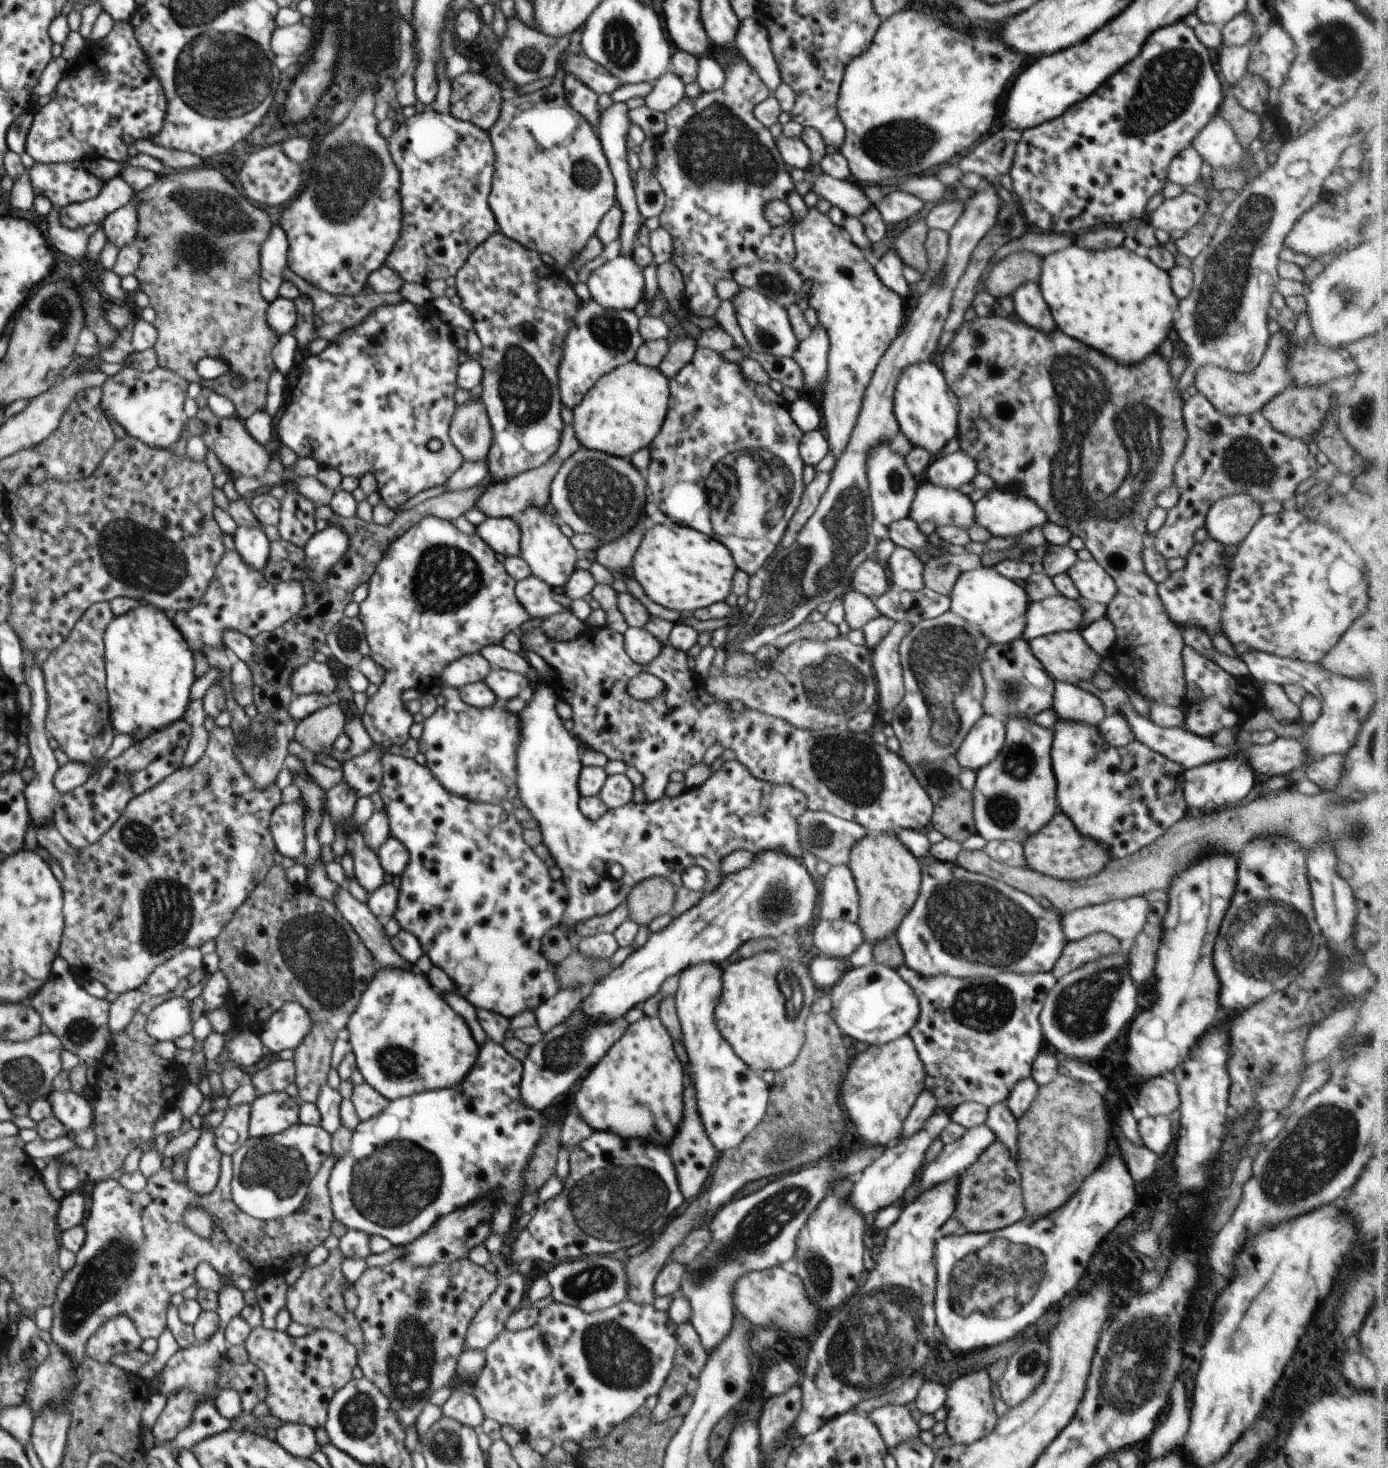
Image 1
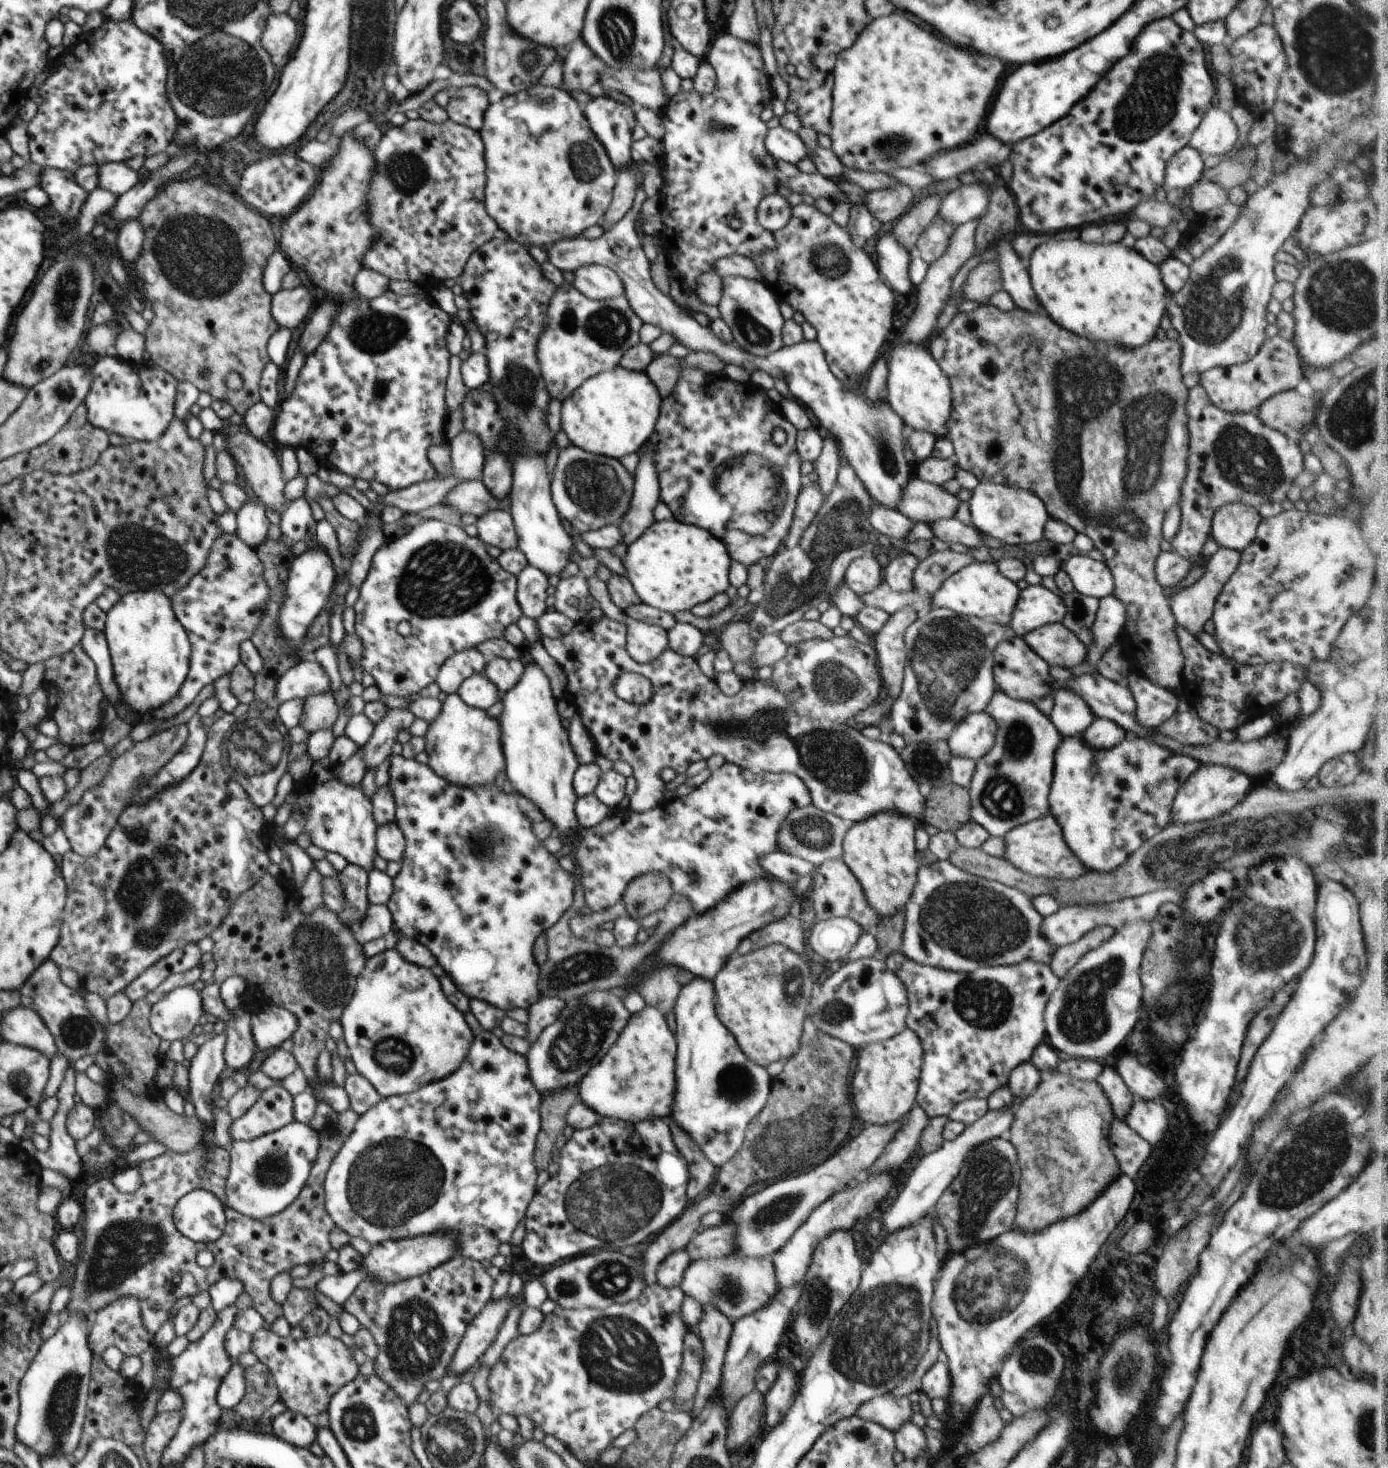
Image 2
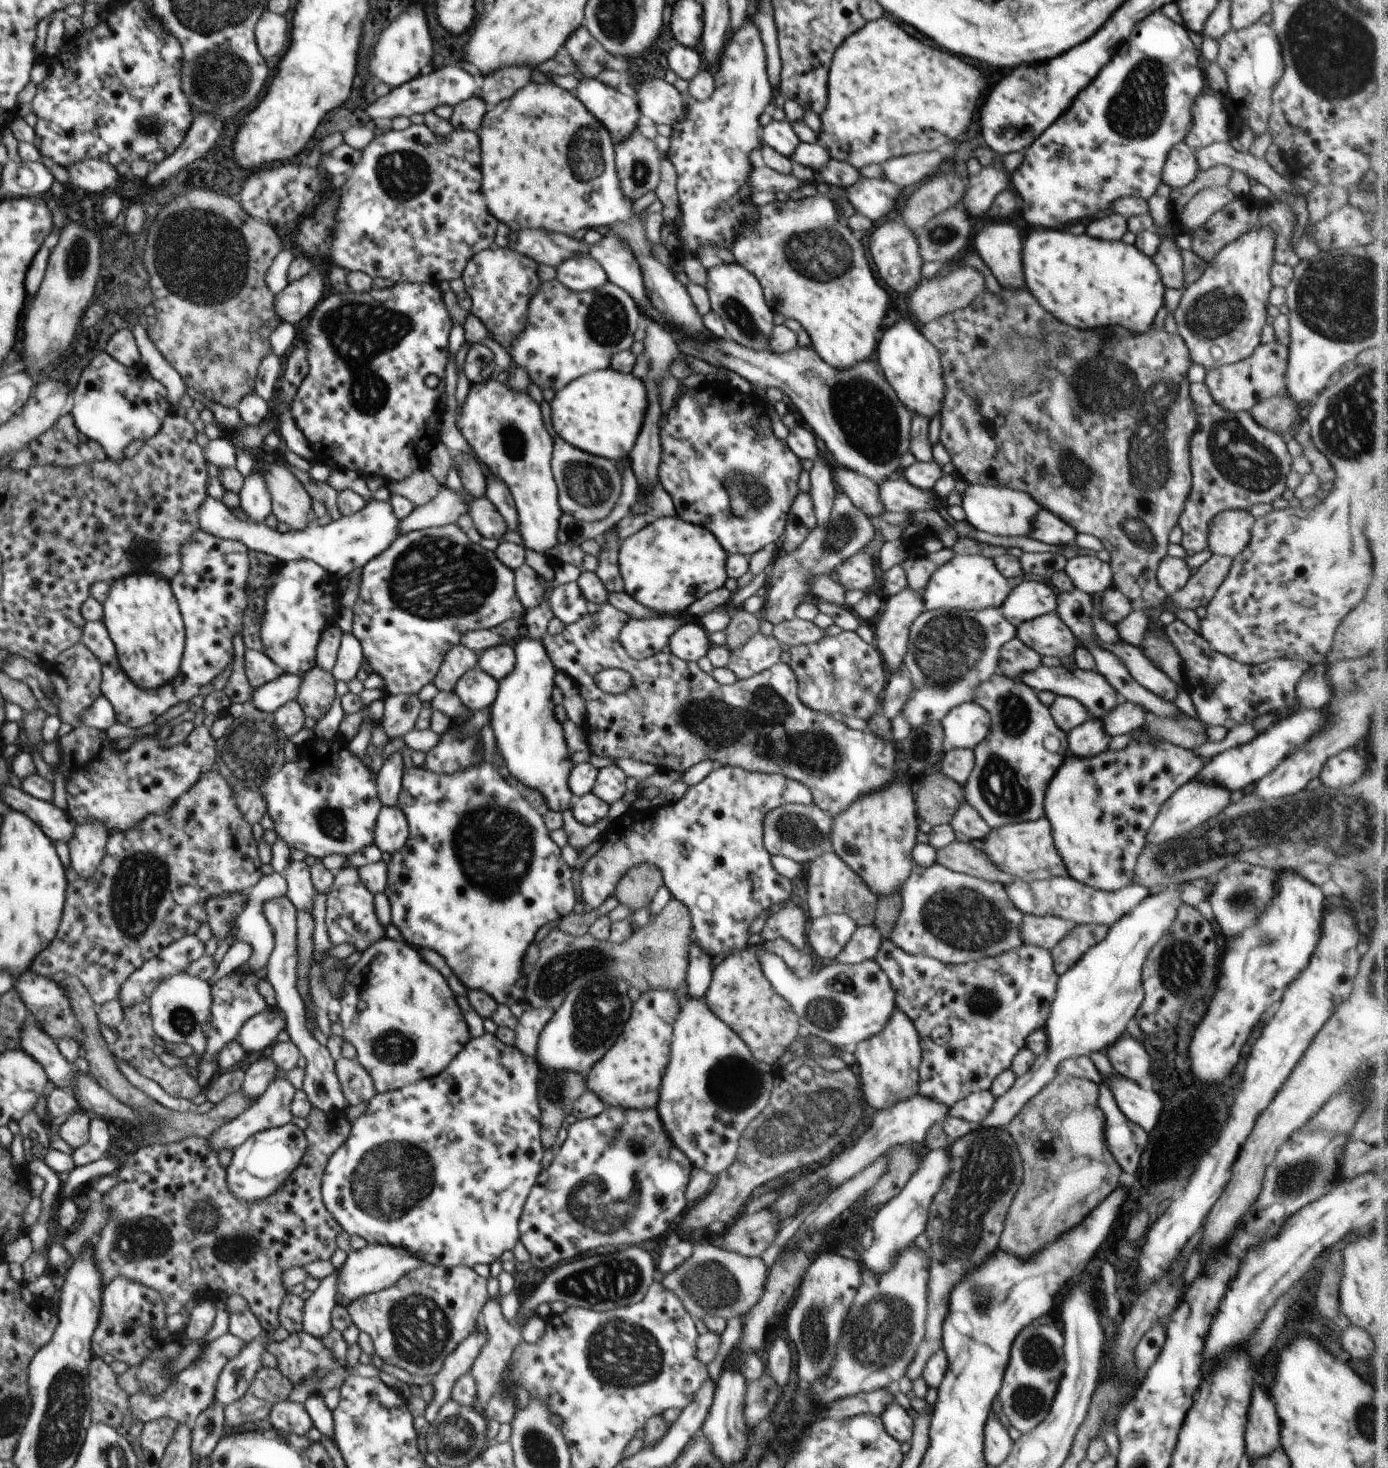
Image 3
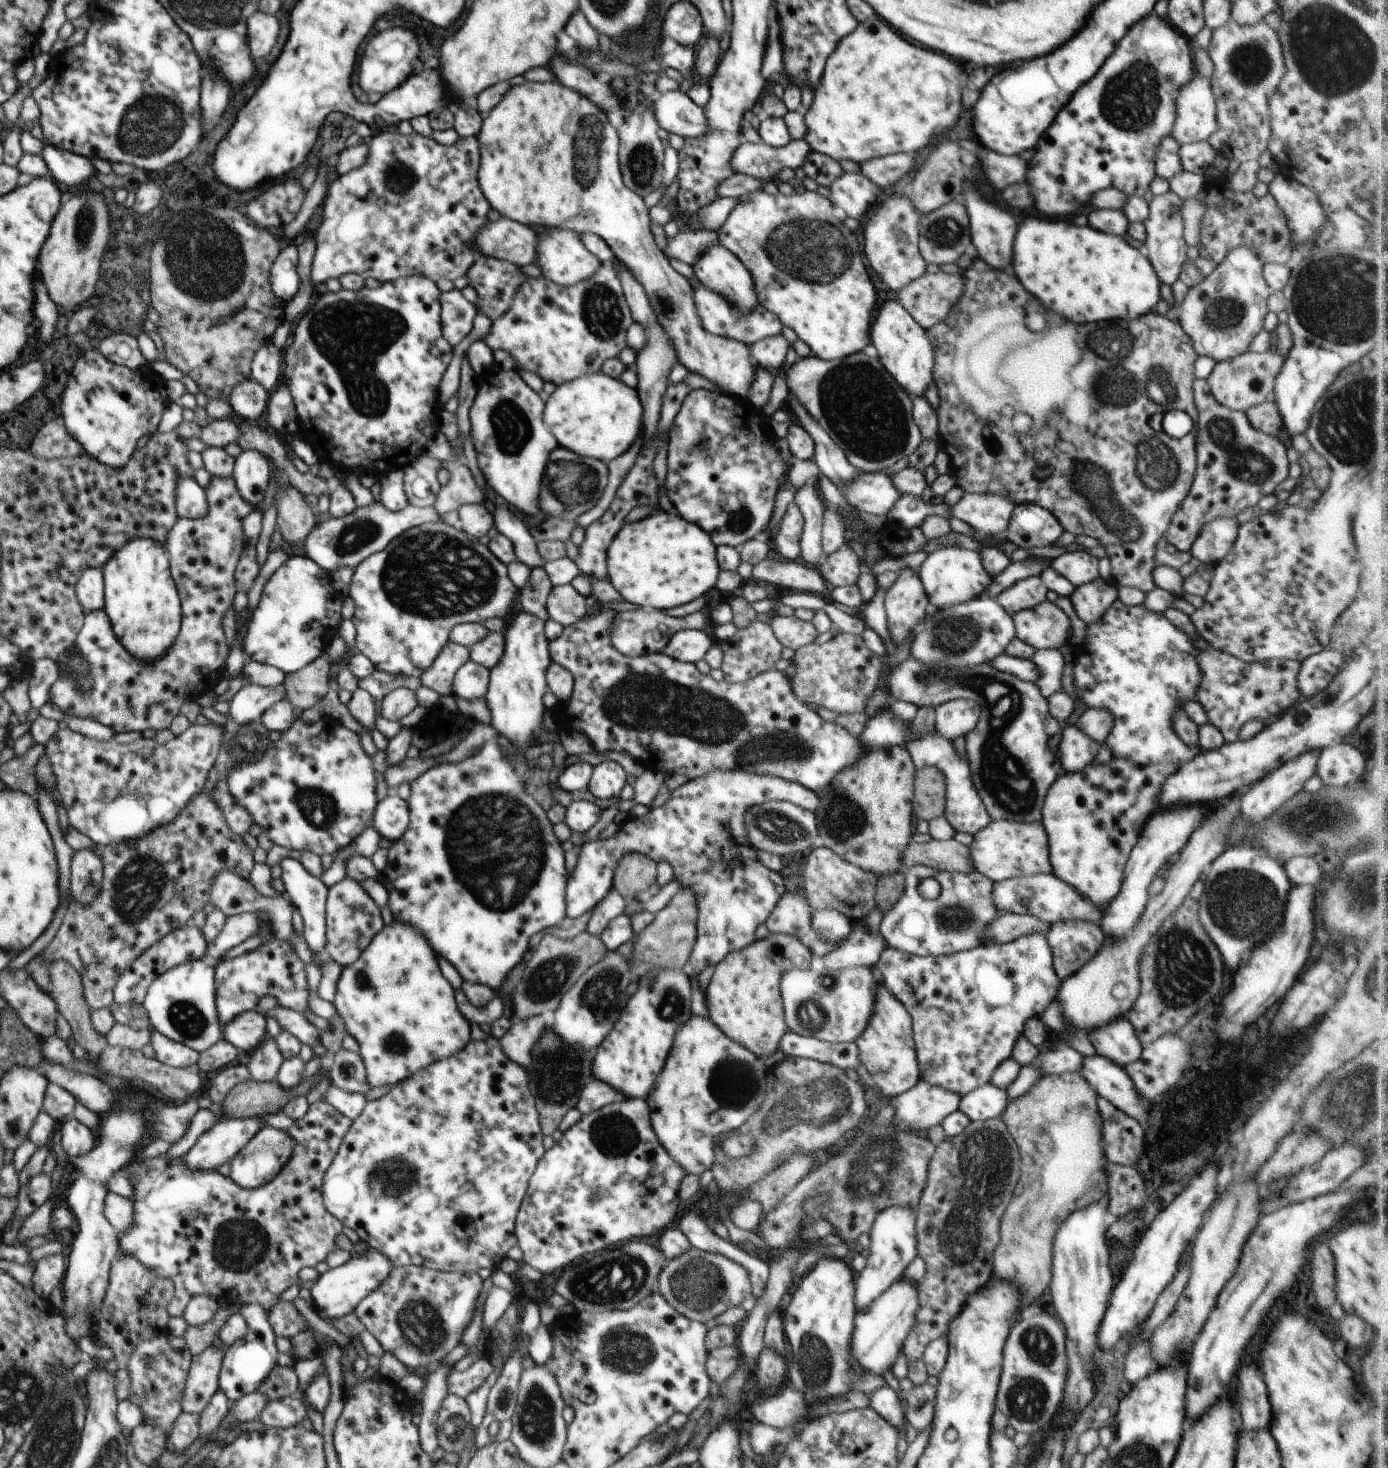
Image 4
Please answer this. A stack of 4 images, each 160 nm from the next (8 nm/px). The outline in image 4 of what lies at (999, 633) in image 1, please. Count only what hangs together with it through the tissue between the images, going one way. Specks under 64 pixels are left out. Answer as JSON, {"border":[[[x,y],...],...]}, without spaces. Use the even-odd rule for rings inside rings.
{"border":[[[959,547],[941,548],[928,554],[918,576],[924,585],[930,607],[935,610],[950,609],[951,606],[982,596],[982,592],[989,589],[993,579],[984,568],[979,552]]]}

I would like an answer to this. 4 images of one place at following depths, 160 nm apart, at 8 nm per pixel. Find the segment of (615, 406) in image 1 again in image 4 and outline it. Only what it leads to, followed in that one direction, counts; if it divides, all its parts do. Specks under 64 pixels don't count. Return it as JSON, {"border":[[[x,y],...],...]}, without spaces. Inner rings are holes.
{"border":[[[602,371],[558,385],[544,401],[543,421],[552,429],[558,444],[603,463],[624,454],[638,438],[643,424],[643,406],[636,388]]]}

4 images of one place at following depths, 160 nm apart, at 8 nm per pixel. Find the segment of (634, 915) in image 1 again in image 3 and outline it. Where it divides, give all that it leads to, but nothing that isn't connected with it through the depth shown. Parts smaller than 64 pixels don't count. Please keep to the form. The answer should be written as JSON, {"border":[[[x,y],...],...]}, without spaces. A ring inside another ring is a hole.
{"border":[[[650,863],[632,867],[617,884],[615,897],[620,904],[635,912],[649,906],[658,889],[664,884],[661,870]]]}

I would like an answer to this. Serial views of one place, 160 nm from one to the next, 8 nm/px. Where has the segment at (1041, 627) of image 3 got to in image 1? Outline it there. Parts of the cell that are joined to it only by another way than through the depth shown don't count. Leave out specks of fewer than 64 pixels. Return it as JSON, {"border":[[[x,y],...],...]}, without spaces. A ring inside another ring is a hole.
{"border":[[[1060,631],[1046,636],[1041,636],[1029,641],[1029,645],[1032,654],[1040,661],[1044,670],[1055,680],[1055,682],[1060,681],[1078,686],[1081,682],[1090,681],[1096,672],[1102,669],[1102,658],[1098,656],[1097,652],[1092,650],[1091,646],[1088,646],[1088,643],[1084,640],[1080,631]]]}

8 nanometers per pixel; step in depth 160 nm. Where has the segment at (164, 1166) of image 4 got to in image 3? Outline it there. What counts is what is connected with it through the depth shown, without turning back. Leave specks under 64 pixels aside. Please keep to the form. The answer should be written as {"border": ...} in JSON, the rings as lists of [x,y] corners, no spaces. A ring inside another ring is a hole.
{"border":[[[313,1108],[312,1112],[307,1116],[308,1122],[304,1132],[308,1141],[307,1153],[304,1155],[303,1161],[298,1165],[298,1168],[294,1173],[288,1177],[288,1180],[278,1189],[271,1197],[268,1197],[264,1201],[250,1205],[244,1201],[238,1200],[228,1188],[227,1183],[227,1171],[220,1165],[217,1152],[211,1147],[211,1144],[205,1138],[190,1137],[184,1139],[182,1142],[177,1142],[169,1145],[160,1145],[158,1143],[150,1142],[146,1146],[140,1148],[135,1154],[130,1155],[124,1166],[121,1166],[116,1171],[118,1183],[107,1192],[101,1193],[101,1201],[109,1208],[109,1219],[106,1226],[99,1232],[99,1237],[92,1244],[95,1251],[96,1266],[99,1267],[99,1271],[103,1275],[103,1281],[105,1286],[115,1280],[116,1277],[126,1277],[141,1285],[147,1286],[149,1289],[154,1289],[157,1293],[164,1296],[166,1300],[165,1313],[168,1315],[175,1315],[179,1313],[182,1308],[185,1308],[185,1304],[192,1297],[218,1297],[224,1294],[227,1298],[232,1295],[240,1295],[244,1297],[249,1304],[249,1309],[254,1313],[254,1316],[258,1318],[264,1332],[271,1336],[274,1331],[281,1326],[279,1323],[279,1310],[282,1306],[284,1297],[288,1294],[288,1291],[282,1286],[281,1274],[284,1270],[292,1267],[303,1267],[305,1264],[314,1261],[328,1261],[332,1254],[337,1249],[336,1236],[342,1230],[338,1221],[328,1212],[325,1207],[322,1195],[321,1195],[321,1182],[325,1173],[327,1162],[330,1160],[332,1154],[336,1152],[344,1144],[344,1141],[348,1138],[351,1131],[351,1122],[348,1120],[344,1111],[330,1111],[324,1112],[318,1108]],[[200,1201],[208,1201],[212,1203],[219,1212],[219,1225],[216,1230],[205,1233],[194,1231],[189,1225],[189,1216],[193,1211],[196,1203]]]}

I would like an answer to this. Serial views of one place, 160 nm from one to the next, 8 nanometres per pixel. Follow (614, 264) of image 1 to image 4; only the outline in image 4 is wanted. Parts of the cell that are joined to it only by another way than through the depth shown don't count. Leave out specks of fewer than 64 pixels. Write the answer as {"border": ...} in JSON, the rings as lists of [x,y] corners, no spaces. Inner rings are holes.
{"border":[[[537,229],[539,242],[537,243],[537,262],[542,276],[562,287],[571,287],[581,281],[586,281],[600,268],[601,260],[592,254],[581,241],[577,232],[566,229]]]}

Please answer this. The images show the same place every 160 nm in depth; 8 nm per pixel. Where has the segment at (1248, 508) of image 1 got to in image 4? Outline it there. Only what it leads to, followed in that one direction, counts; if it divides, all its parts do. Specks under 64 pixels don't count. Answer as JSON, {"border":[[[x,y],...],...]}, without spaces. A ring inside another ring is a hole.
{"border":[[[1218,517],[1203,526],[1190,552],[1197,564],[1215,566],[1235,545],[1239,522],[1236,518]]]}

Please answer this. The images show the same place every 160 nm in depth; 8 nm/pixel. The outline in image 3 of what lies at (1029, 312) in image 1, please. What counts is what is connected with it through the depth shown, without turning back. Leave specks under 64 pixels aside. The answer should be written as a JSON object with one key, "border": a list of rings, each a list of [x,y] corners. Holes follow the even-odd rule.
{"border":[[[1008,221],[988,223],[974,238],[977,254],[1004,289],[1024,289],[1023,241]]]}

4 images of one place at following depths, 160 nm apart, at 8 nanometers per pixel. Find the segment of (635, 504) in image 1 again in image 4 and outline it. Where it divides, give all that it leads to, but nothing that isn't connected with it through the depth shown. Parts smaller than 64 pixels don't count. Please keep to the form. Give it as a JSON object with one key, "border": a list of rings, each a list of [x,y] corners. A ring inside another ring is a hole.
{"border":[[[558,445],[550,453],[538,501],[541,502],[541,509],[551,519],[562,517],[568,521],[574,521],[580,514],[588,512],[598,504],[606,484],[608,484],[607,463],[592,457],[580,456]]]}

